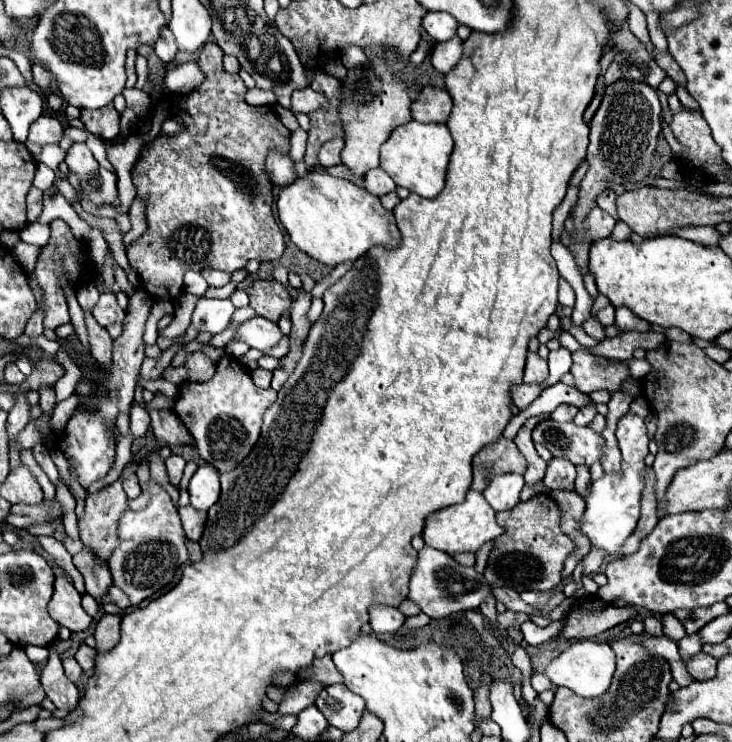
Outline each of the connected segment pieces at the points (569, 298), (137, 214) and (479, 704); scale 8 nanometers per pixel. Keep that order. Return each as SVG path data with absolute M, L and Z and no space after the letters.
M559 278L559 304L569 306L569 308L575 306L575 292L565 278Z
M135 198L129 210L129 219L131 222L131 229L125 234L126 247L135 242L143 232L147 229L147 222L145 218L145 202L139 198Z
M485 678L481 688L477 690L477 698L475 698L475 710L477 710L477 716L487 720L491 716L491 702L489 702L489 684L491 684L493 678Z

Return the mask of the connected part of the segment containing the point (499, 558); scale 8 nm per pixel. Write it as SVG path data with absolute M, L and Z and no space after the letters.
M537 494L527 502L519 502L509 512L499 512L497 522L505 532L495 540L485 568L485 580L491 588L505 586L517 592L553 590L561 582L565 558L573 552L573 542L559 528L561 510L549 494Z

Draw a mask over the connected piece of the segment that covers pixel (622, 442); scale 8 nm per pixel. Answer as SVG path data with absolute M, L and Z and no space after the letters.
M625 414L615 432L619 440L619 448L623 454L623 476L603 476L601 480L591 484L591 494L585 504L585 512L579 520L579 532L585 534L591 540L591 546L603 552L603 556L613 556L621 552L623 542L633 534L637 520L639 520L639 508L641 508L641 490L643 490L643 476L645 476L645 456L649 454L647 444L647 428L643 418L635 414Z

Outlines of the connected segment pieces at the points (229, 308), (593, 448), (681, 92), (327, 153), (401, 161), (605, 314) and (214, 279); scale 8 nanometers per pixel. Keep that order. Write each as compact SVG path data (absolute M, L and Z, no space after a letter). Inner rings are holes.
M201 296L193 310L193 324L201 332L219 334L229 326L233 312L235 306L231 304L231 300L215 300L215 298Z
M551 418L539 422L533 430L533 440L543 444L553 458L565 458L575 466L591 466L601 460L601 446L605 440L589 426L577 426L573 422L553 422ZM551 428L551 436L549 436Z
M677 86L677 92L675 92L677 96L679 96L679 100L681 100L681 104L687 108L687 110L693 110L693 112L699 112L699 106L697 106L697 102L695 102L695 98L683 88L683 86Z
M335 138L335 140L325 142L325 146L319 150L319 162L321 162L321 166L327 168L327 166L341 164L341 158L339 158L341 150L343 150L343 138Z
M411 120L395 128L389 140L381 146L379 166L395 180L397 186L403 186L423 198L435 198L445 186L445 170L451 150L453 138L445 124L423 124Z
M610 304L597 313L597 319L604 327L611 326L615 323L616 309Z
M213 268L203 270L201 276L207 280L209 286L225 286L225 284L231 280L231 278L229 278L229 276L231 276L229 272L221 272L221 270L213 270Z

